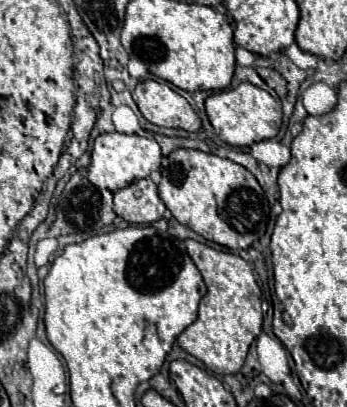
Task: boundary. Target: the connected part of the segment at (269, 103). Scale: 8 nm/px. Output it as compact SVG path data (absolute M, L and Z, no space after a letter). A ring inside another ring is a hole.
M243 82L233 90L221 90L205 100L205 110L215 134L235 148L249 148L251 144L275 138L282 124L282 106L269 92Z

